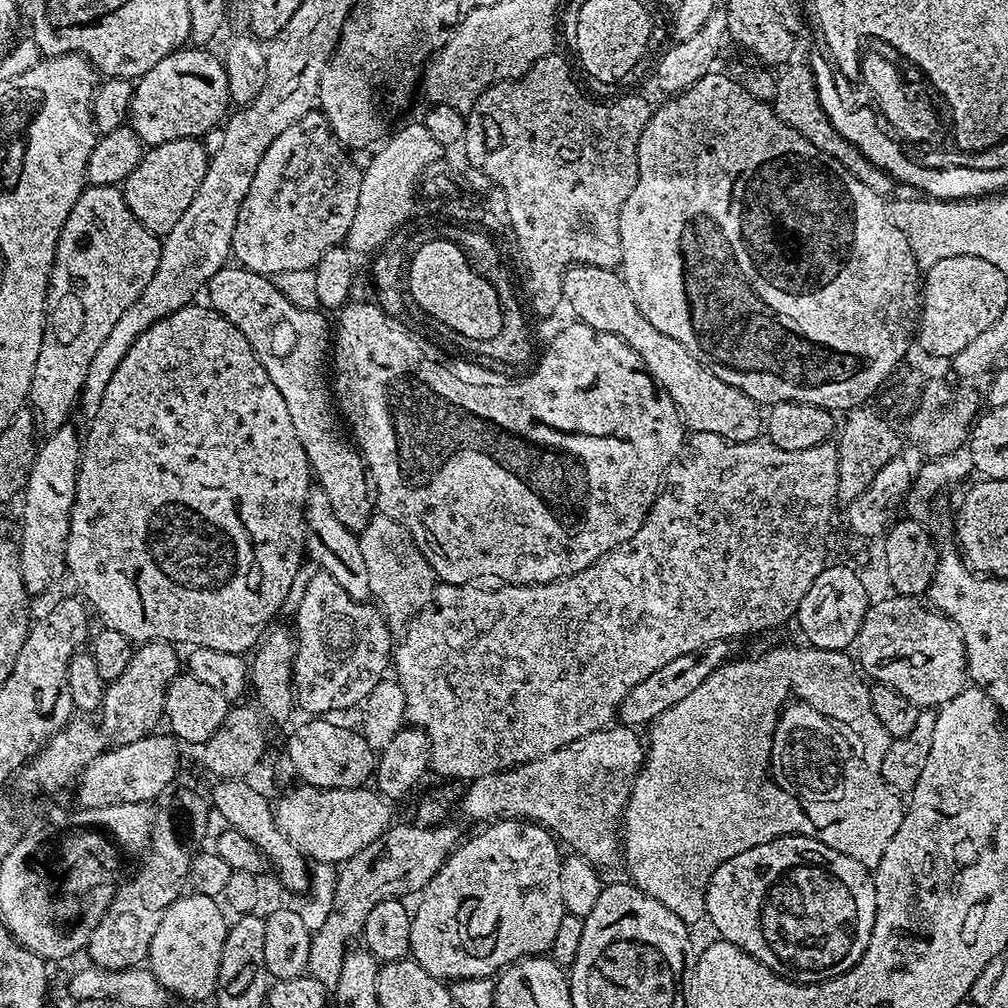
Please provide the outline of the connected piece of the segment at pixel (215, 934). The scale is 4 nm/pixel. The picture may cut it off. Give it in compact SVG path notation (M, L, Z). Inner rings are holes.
M187 896L179 901L178 911L174 916L176 929L172 932L172 968L176 971L176 980L186 995L208 996L215 990L216 983L220 980L220 971L224 968L224 943L228 940L228 920L214 897Z

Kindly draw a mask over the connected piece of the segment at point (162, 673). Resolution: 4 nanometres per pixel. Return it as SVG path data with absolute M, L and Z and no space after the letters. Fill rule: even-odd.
M144 642L135 649L132 666L120 677L116 692L116 721L112 728L116 731L116 740L129 744L143 736L153 735L164 716L164 695L180 668L176 657L177 649L167 642Z

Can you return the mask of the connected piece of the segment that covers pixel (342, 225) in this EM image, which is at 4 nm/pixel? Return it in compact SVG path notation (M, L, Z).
M309 118L304 121L302 126L291 128L282 138L276 140L274 146L271 147L268 160L264 163L264 175L259 181L250 203L247 205L246 219L242 224L242 244L244 240L245 252L243 263L247 265L247 267L253 268L255 272L265 274L284 272L283 274L291 274L294 270L312 270L317 266L323 265L329 255L337 251L337 249L347 241L344 239L351 234L352 227L356 224L356 219L362 216L362 208L360 212L360 187L364 184L364 176L360 173L359 166L348 157L348 155L350 155L349 149L345 147L339 136L333 131L332 125L328 123L327 119L319 119L320 120Z

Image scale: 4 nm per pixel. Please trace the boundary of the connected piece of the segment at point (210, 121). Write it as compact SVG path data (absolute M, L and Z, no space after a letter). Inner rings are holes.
M192 47L172 52L142 78L142 90L139 89L130 110L131 123L137 135L151 145L204 138L211 128L223 122L228 103L234 99L225 61L204 48Z

